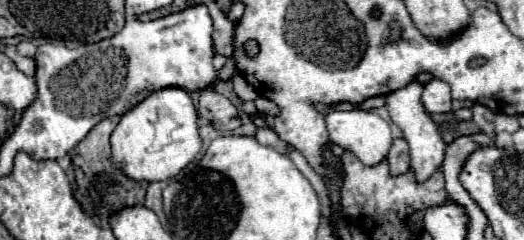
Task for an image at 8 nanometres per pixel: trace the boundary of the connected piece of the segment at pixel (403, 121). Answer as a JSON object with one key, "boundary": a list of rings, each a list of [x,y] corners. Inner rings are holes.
{"boundary":[[[410,81],[408,85],[392,91],[386,95],[386,107],[390,111],[392,121],[404,131],[404,139],[410,145],[410,159],[412,159],[412,171],[416,173],[418,181],[426,181],[444,161],[444,149],[446,143],[442,141],[436,123],[430,119],[430,115],[426,113],[422,101],[422,85],[418,81]]]}

